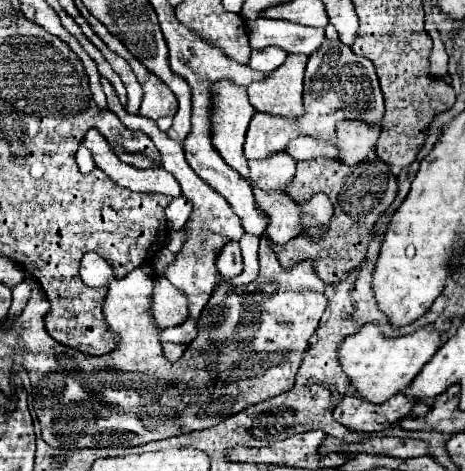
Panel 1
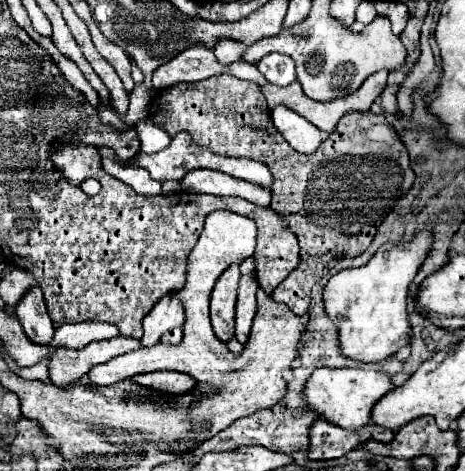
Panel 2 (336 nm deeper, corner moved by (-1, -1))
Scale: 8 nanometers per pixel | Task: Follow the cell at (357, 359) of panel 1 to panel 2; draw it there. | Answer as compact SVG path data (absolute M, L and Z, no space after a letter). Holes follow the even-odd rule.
M316 369L304 385L304 399L308 409L316 411L322 419L342 429L360 429L370 423L374 403L392 391L394 385L388 375L374 369Z

